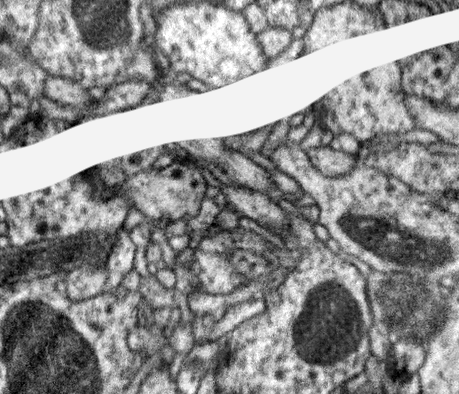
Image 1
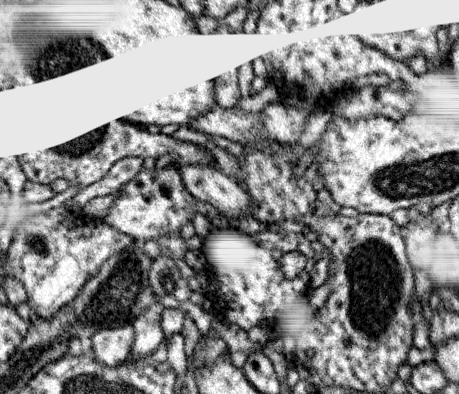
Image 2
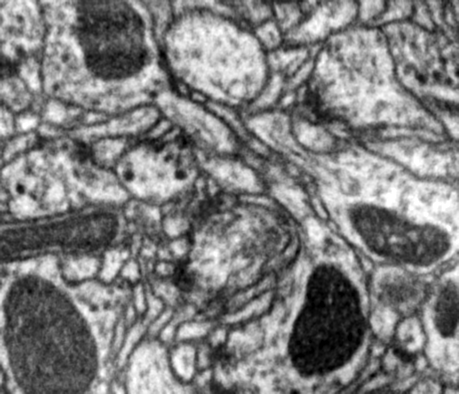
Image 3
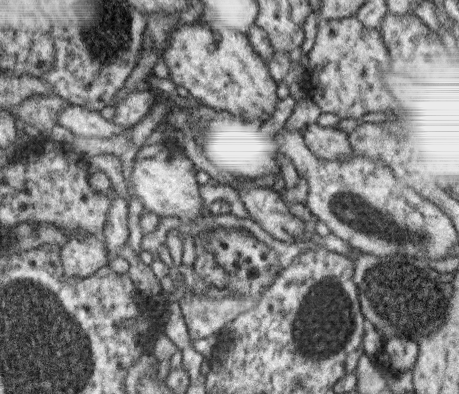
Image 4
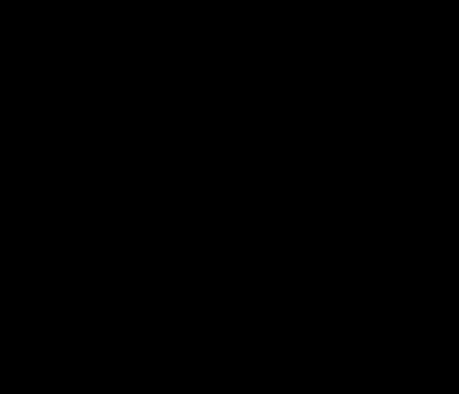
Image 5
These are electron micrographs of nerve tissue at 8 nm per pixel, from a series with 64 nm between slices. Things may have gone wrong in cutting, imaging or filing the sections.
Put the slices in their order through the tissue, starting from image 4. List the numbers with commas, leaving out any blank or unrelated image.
4, 1, 3, 2

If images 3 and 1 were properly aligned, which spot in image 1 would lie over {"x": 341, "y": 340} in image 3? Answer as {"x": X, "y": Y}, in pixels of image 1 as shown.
{"x": 342, "y": 338}

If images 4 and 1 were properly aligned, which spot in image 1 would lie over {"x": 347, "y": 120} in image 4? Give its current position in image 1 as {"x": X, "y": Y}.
{"x": 355, "y": 143}

